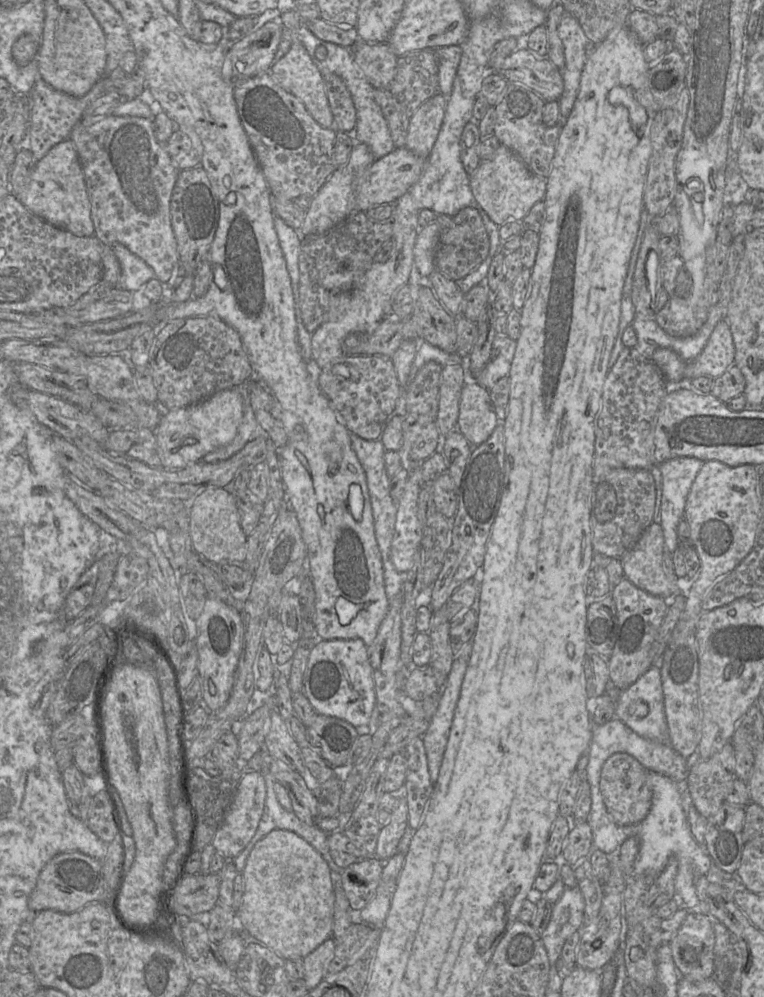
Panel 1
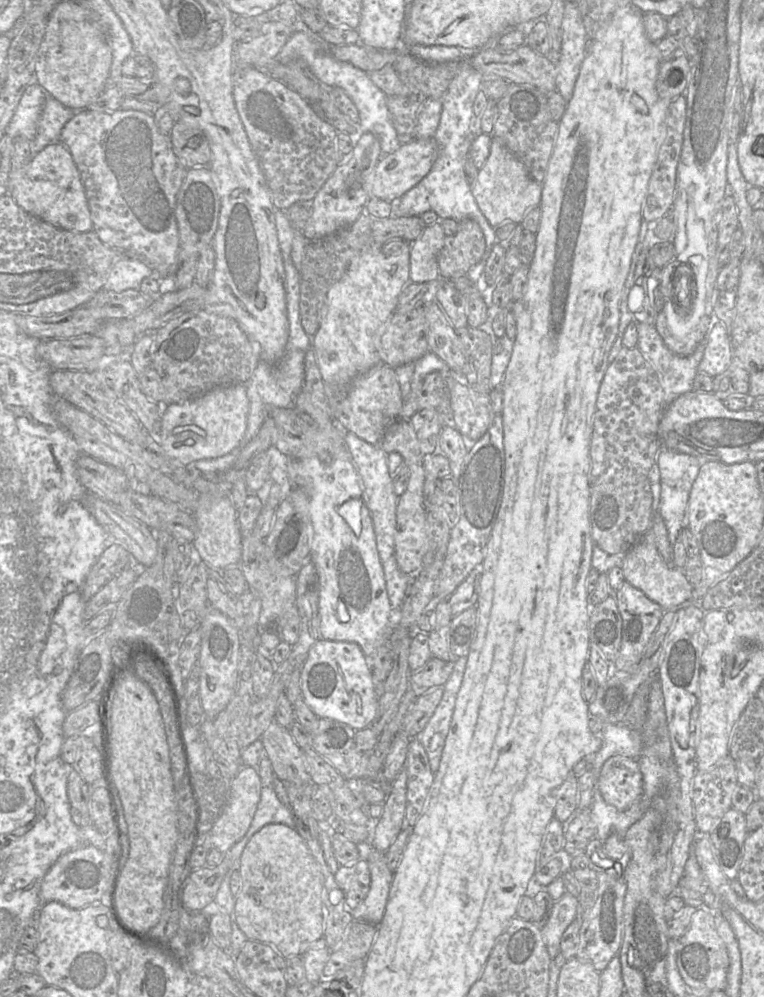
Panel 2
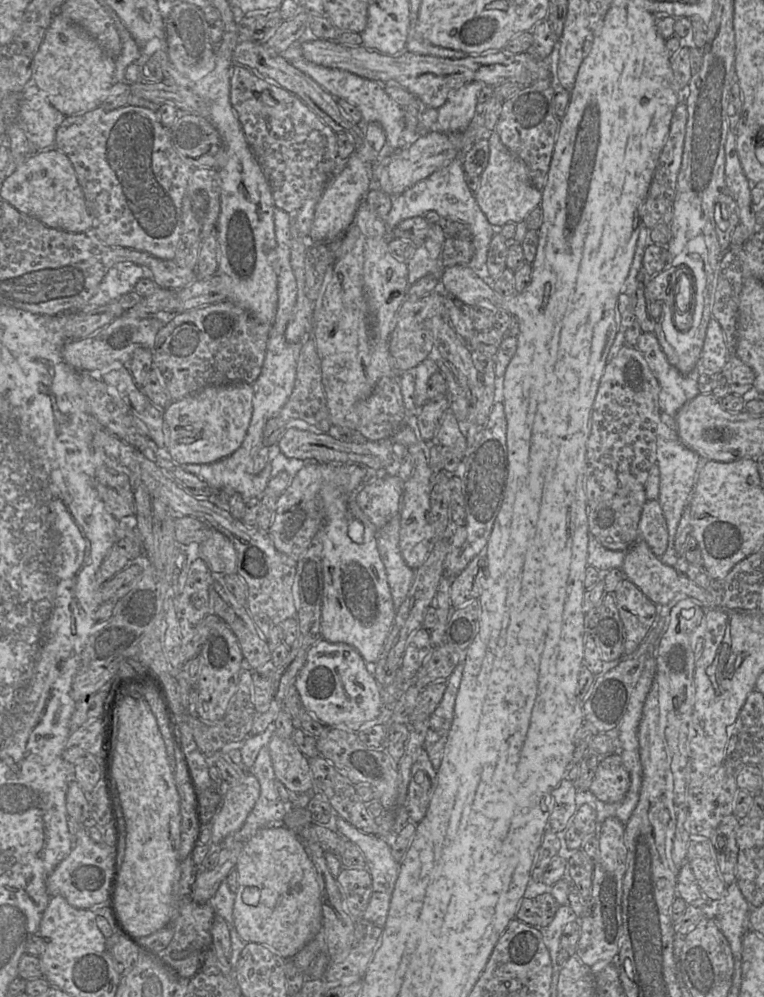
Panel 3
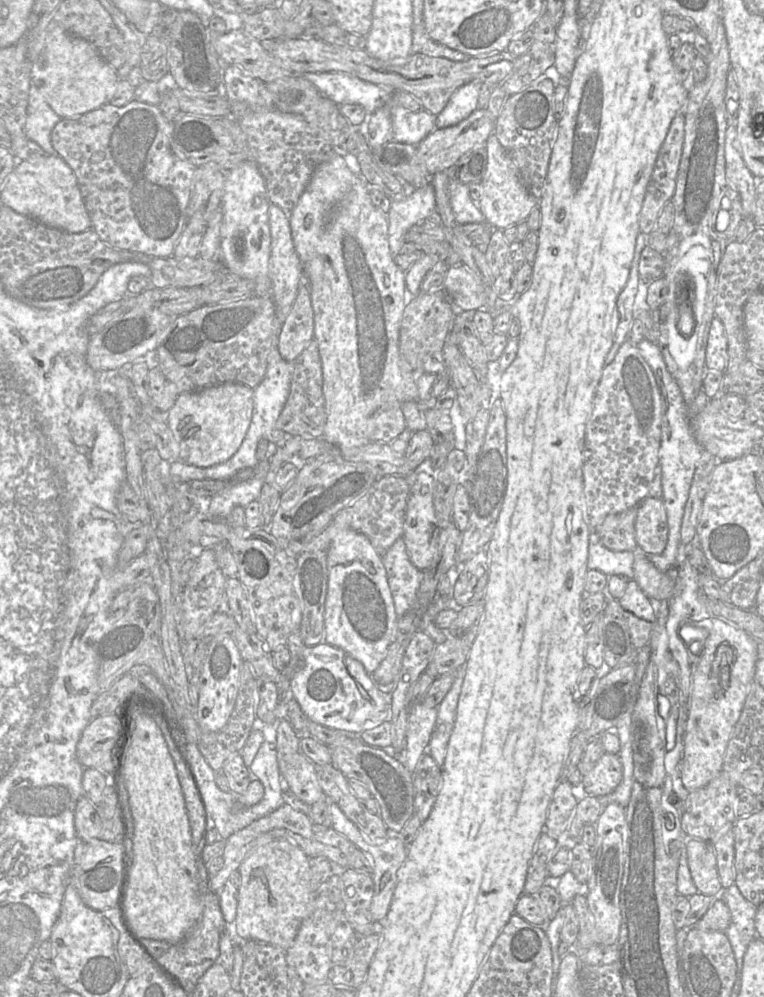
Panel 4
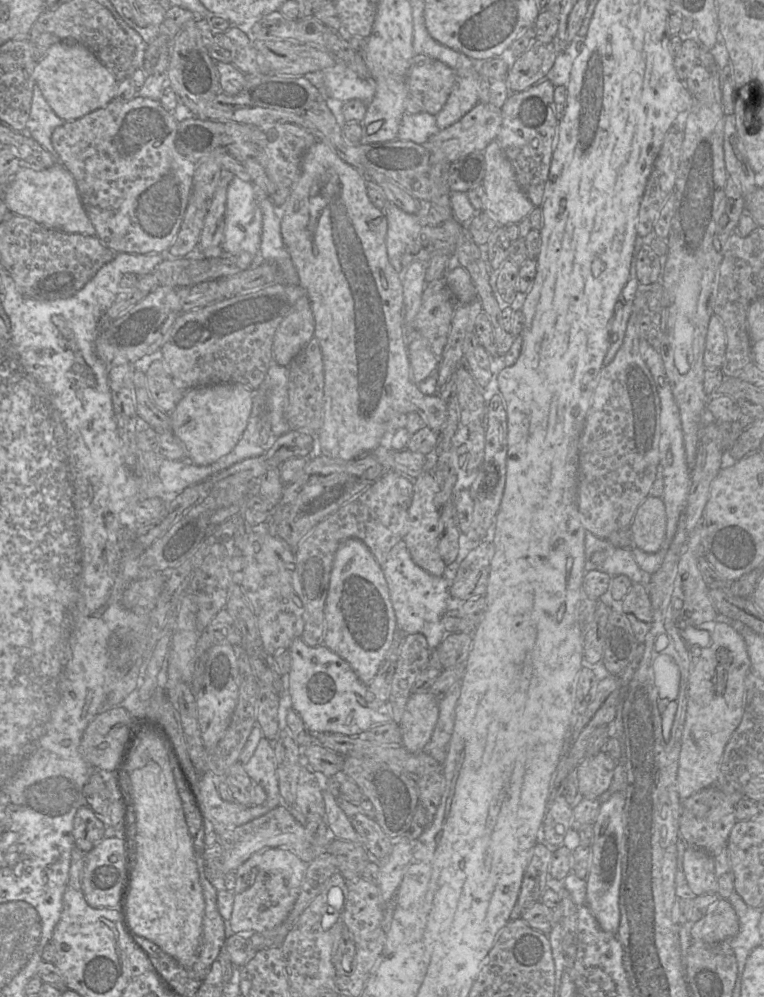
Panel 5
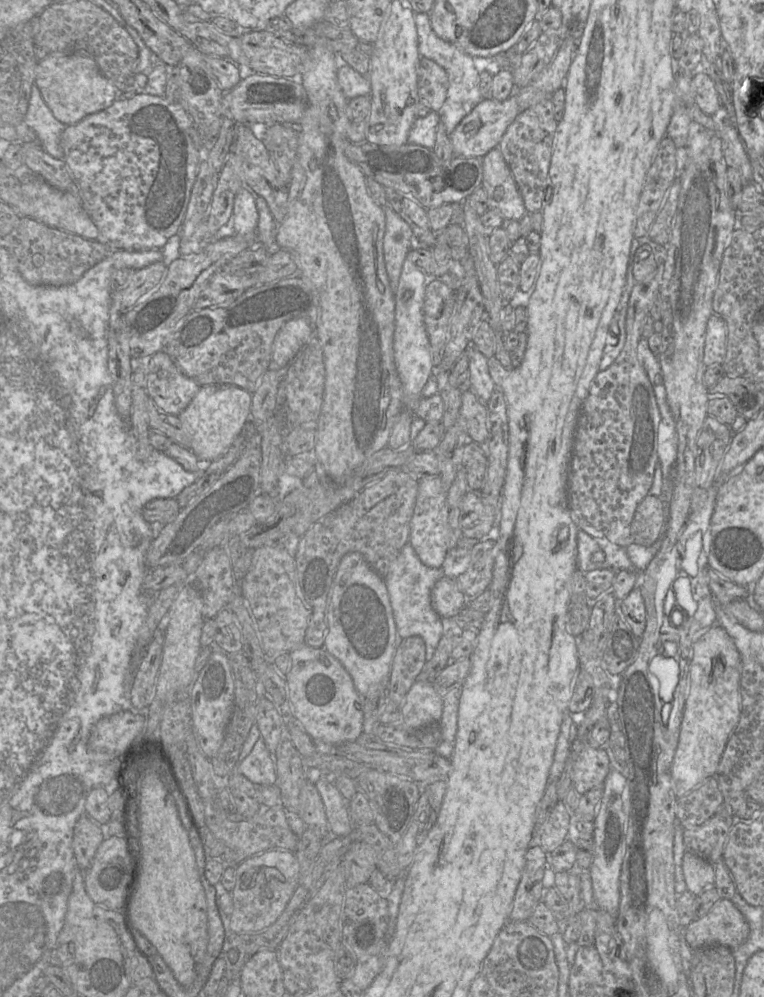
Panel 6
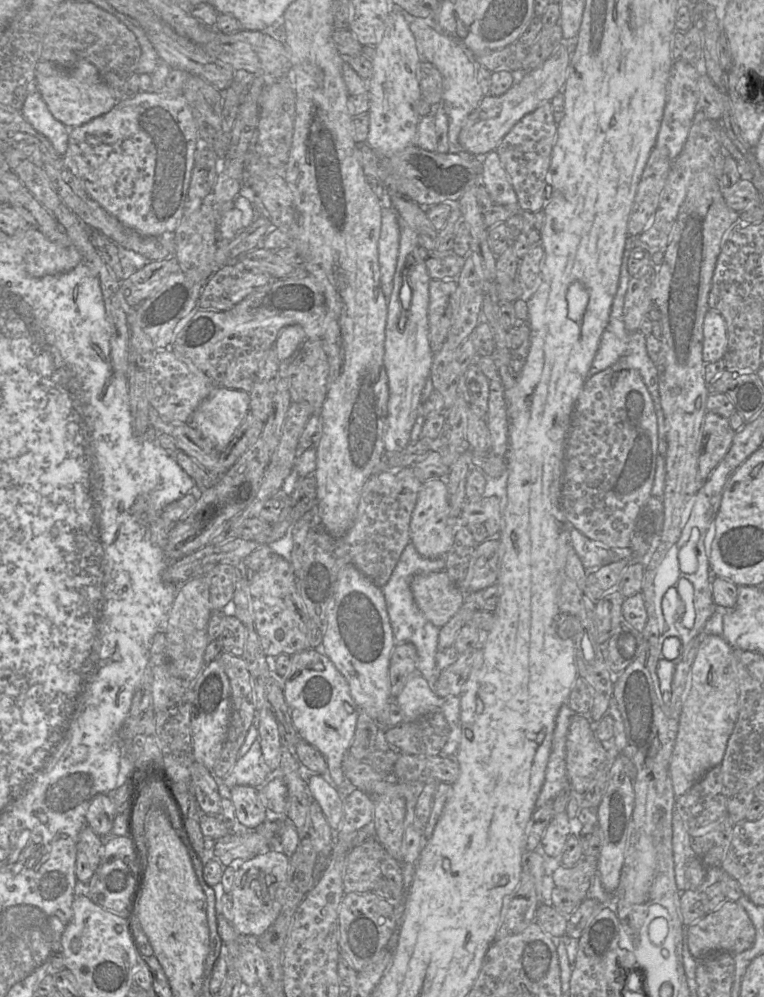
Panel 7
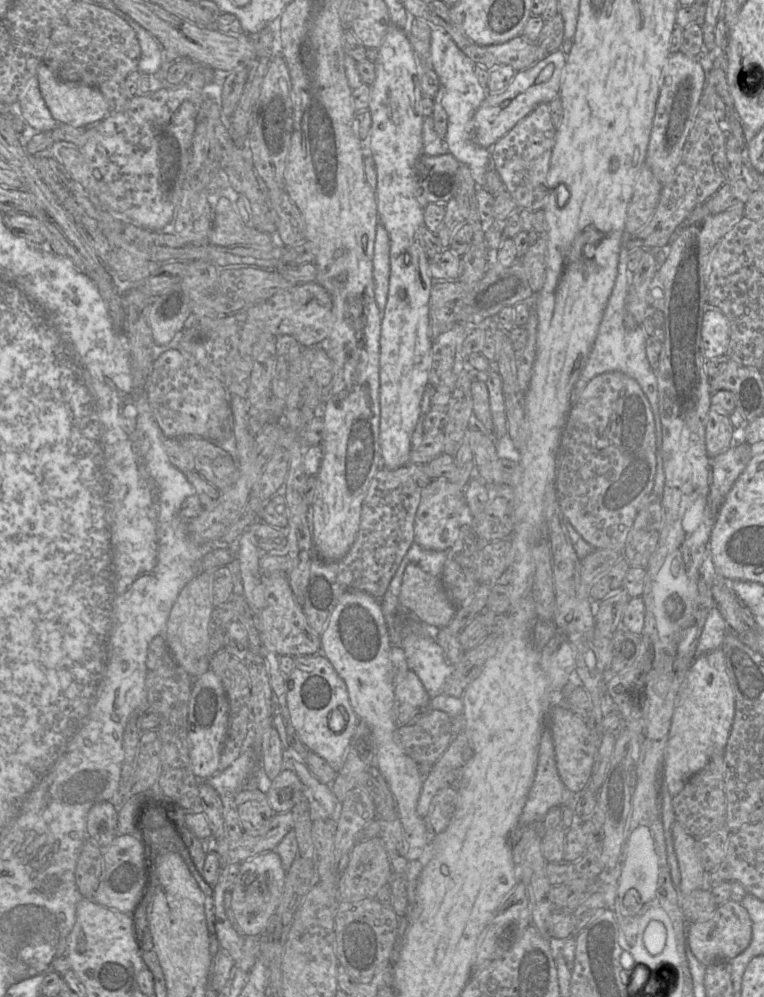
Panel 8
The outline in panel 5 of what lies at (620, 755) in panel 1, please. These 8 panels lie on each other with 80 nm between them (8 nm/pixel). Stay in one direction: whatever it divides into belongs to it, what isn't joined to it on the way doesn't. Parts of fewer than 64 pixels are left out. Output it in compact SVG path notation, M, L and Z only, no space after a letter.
M603 751L594 756L586 756L576 768L578 790L583 797L598 798L605 793L612 783L616 766L617 761Z

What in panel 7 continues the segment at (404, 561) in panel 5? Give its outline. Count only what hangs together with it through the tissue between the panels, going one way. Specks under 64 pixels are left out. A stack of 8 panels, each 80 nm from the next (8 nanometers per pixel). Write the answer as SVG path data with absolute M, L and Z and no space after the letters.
M412 543L403 550L387 583L382 587L386 610L392 627L393 637L397 644L411 643L417 652L416 671L429 685L438 678L440 669L437 666L436 653L440 628L429 622L418 609L411 591L411 580L416 574L445 571L445 557L429 559L422 557Z

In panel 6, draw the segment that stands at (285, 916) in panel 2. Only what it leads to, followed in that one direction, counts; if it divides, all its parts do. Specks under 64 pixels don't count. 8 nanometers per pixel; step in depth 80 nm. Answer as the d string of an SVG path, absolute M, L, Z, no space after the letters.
M268 850L247 858L236 866L230 929L236 933L247 933L268 928L283 913L298 885L299 863L294 852Z

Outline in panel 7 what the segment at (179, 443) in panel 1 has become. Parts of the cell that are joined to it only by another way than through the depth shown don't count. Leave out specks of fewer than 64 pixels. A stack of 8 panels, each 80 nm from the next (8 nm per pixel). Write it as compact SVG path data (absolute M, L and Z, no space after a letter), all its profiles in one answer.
M217 386L197 407L189 423L222 452L249 411L249 393Z

